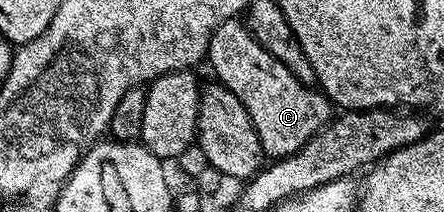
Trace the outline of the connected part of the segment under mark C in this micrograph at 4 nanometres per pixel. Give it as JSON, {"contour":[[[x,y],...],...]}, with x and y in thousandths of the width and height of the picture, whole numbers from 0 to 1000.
{"contour":[[[541,85],[509,90],[475,156],[466,297],[489,349],[482,354],[486,387],[520,420],[520,439],[547,476],[583,637],[588,708],[608,755],[635,750],[682,703],[682,684],[752,557],[752,491],[721,425],[673,387],[637,288],[610,269]]]}

